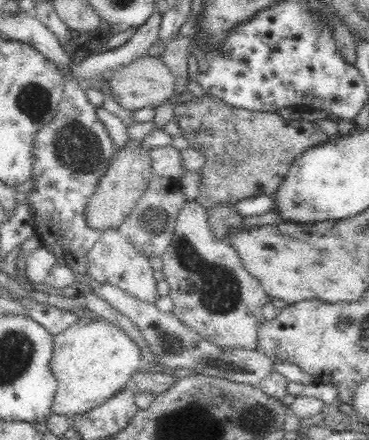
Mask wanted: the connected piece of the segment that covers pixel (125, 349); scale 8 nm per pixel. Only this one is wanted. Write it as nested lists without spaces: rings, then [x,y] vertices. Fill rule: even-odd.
[[[87,314],[79,318],[60,334],[53,335],[53,341],[49,364],[58,386],[51,412],[63,414],[70,420],[72,416],[87,413],[124,390],[130,376],[145,367],[139,346],[117,325],[98,316]]]

